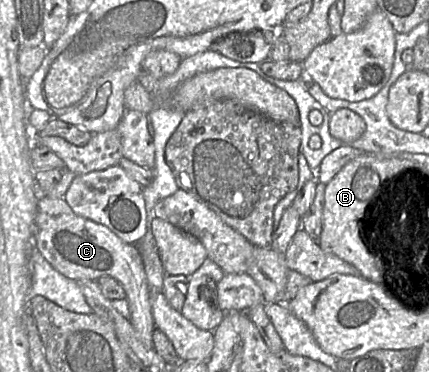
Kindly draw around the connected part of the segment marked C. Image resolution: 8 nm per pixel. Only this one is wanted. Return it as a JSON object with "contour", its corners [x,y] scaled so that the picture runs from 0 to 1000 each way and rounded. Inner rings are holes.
{"contour":[[[96,519],[86,546],[79,659],[126,723],[163,750],[226,755],[238,742],[268,747],[294,788],[303,866],[319,903],[340,930],[357,933],[364,876],[354,849],[354,780],[315,656],[287,651],[245,608],[175,575],[149,532],[117,532]]]}

